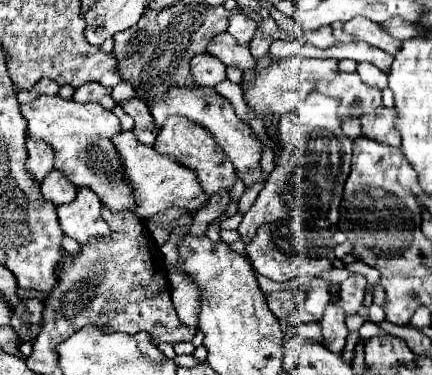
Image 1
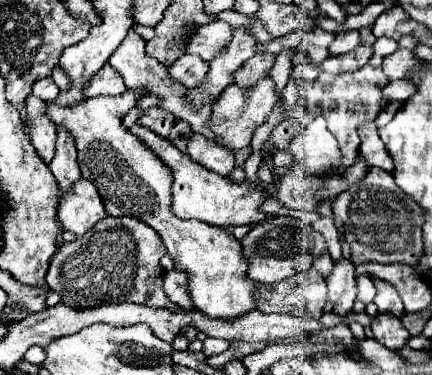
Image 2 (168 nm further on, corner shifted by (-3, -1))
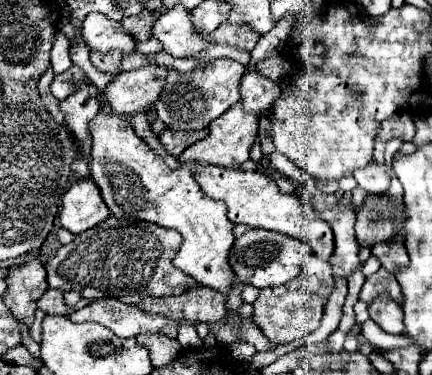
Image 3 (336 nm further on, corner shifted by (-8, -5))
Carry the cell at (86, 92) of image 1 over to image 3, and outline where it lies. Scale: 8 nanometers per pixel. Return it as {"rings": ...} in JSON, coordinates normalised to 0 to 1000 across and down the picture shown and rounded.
{"rings":[[[213,136],[208,141],[208,157],[213,168],[231,184],[231,189],[245,189],[245,195],[259,195],[259,200],[273,200],[273,168],[278,168],[278,136],[250,136],[250,141],[227,141],[227,136]]]}

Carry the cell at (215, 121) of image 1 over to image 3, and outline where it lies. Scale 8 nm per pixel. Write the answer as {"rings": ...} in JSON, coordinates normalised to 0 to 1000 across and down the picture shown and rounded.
{"rings":[[[231,35],[199,40],[190,61],[190,99],[208,131],[236,141],[255,131],[282,131],[282,141],[306,141],[315,131],[310,104],[282,77],[282,67],[273,56],[245,51]]]}

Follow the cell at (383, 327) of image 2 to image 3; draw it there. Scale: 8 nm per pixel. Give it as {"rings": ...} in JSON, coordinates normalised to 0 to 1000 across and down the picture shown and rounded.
{"rings":[[[875,787],[856,813],[852,813],[856,851],[870,856],[889,883],[926,893],[935,877],[931,861],[931,819],[903,797],[898,787]]]}

